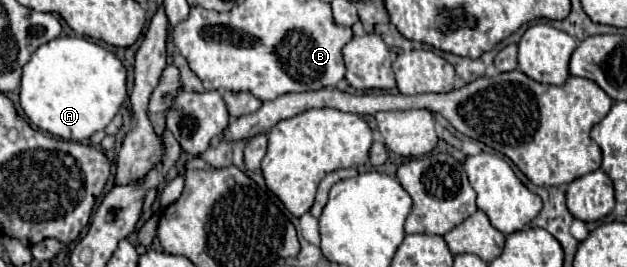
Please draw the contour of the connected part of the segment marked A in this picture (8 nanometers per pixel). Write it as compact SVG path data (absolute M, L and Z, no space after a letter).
M56 37L40 45L22 67L22 111L36 127L66 141L82 141L104 129L124 99L126 71L120 59L84 37Z

